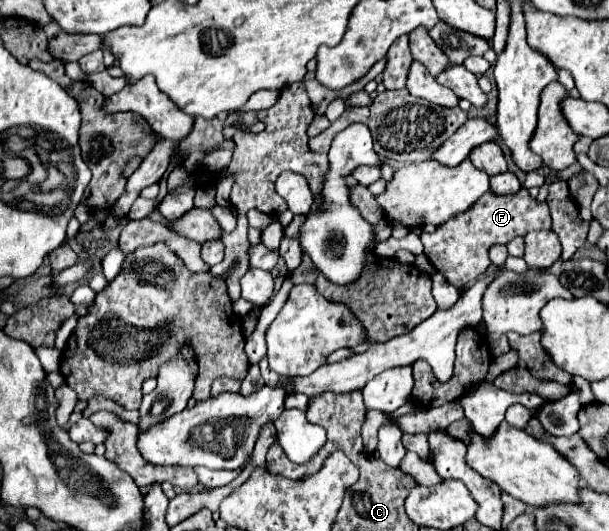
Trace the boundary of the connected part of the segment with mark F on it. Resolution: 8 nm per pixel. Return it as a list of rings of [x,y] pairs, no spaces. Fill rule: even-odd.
[[[521,187],[513,195],[495,195],[487,191],[473,207],[469,207],[461,217],[451,219],[449,225],[437,227],[433,233],[421,233],[421,241],[425,247],[425,257],[451,285],[457,289],[465,287],[469,281],[475,281],[485,269],[491,265],[487,251],[495,243],[507,243],[513,237],[525,237],[531,231],[549,231],[551,229],[551,213],[545,201],[537,201],[529,195],[525,187]]]

